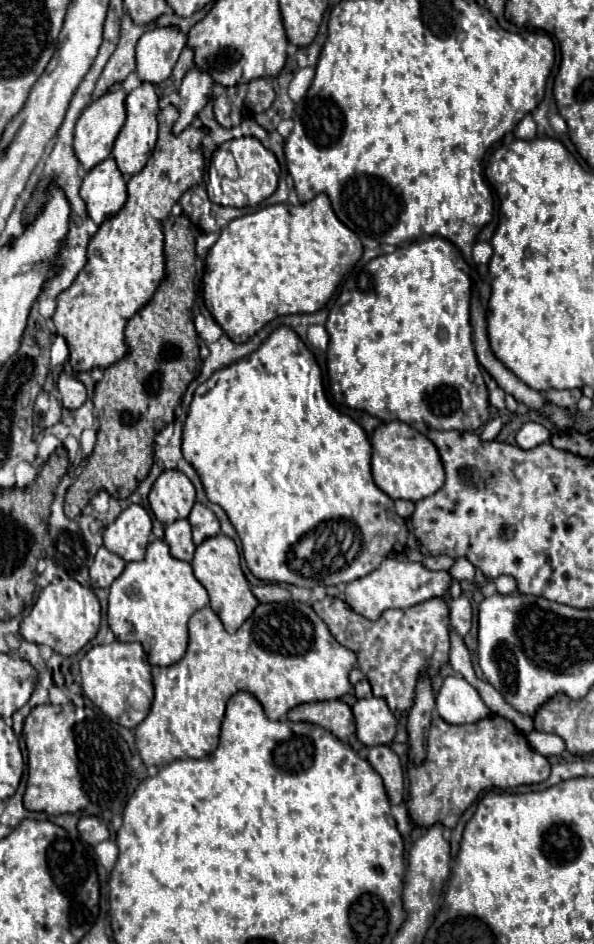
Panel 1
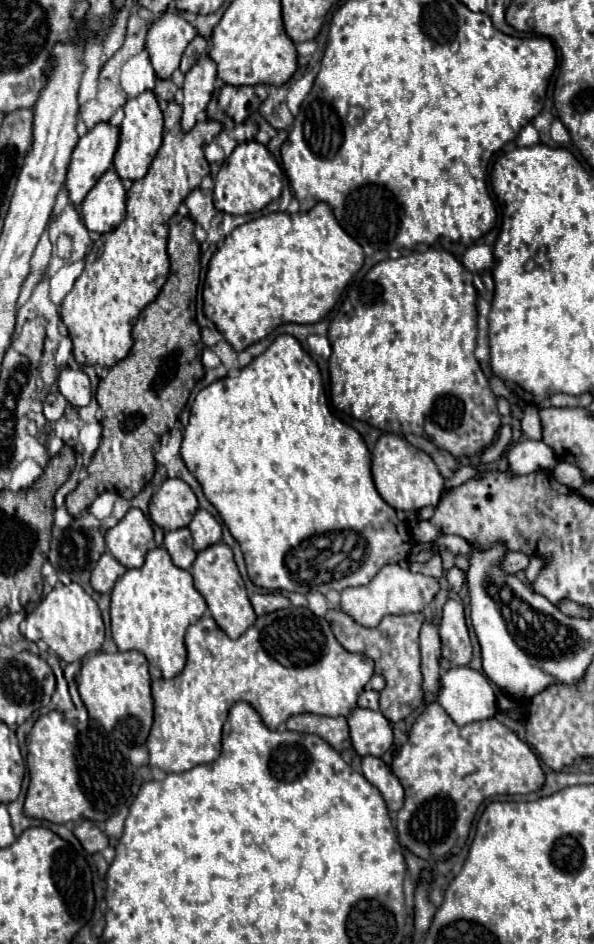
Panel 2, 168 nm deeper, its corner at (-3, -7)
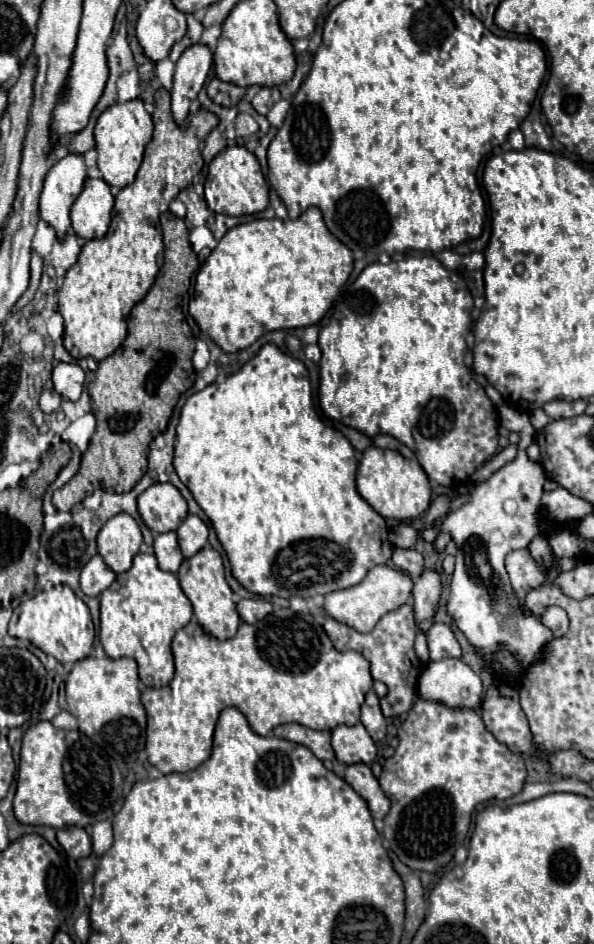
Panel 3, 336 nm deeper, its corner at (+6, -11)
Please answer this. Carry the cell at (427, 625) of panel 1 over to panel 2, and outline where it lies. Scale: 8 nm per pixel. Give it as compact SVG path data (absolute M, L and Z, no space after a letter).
M329 610L327 622L339 644L349 652L359 652L375 660L375 672L387 680L387 686L381 690L381 714L389 722L399 722L421 706L421 654L419 654L419 628L423 624L423 614L401 614L385 616L377 628L365 628L357 624L343 610Z

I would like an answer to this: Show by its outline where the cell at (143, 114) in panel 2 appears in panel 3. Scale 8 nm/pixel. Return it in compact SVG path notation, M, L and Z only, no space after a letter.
M134 98L124 104L114 104L100 114L98 124L94 128L94 138L96 138L98 168L102 172L102 178L110 186L124 188L134 180L146 144L152 140L152 116L144 110L144 102L140 98Z

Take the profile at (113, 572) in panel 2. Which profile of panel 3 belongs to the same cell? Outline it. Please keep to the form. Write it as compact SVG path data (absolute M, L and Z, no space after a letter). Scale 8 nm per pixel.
M96 554L80 574L80 588L86 596L98 596L102 590L106 590L116 580L116 574L104 564L102 556Z

